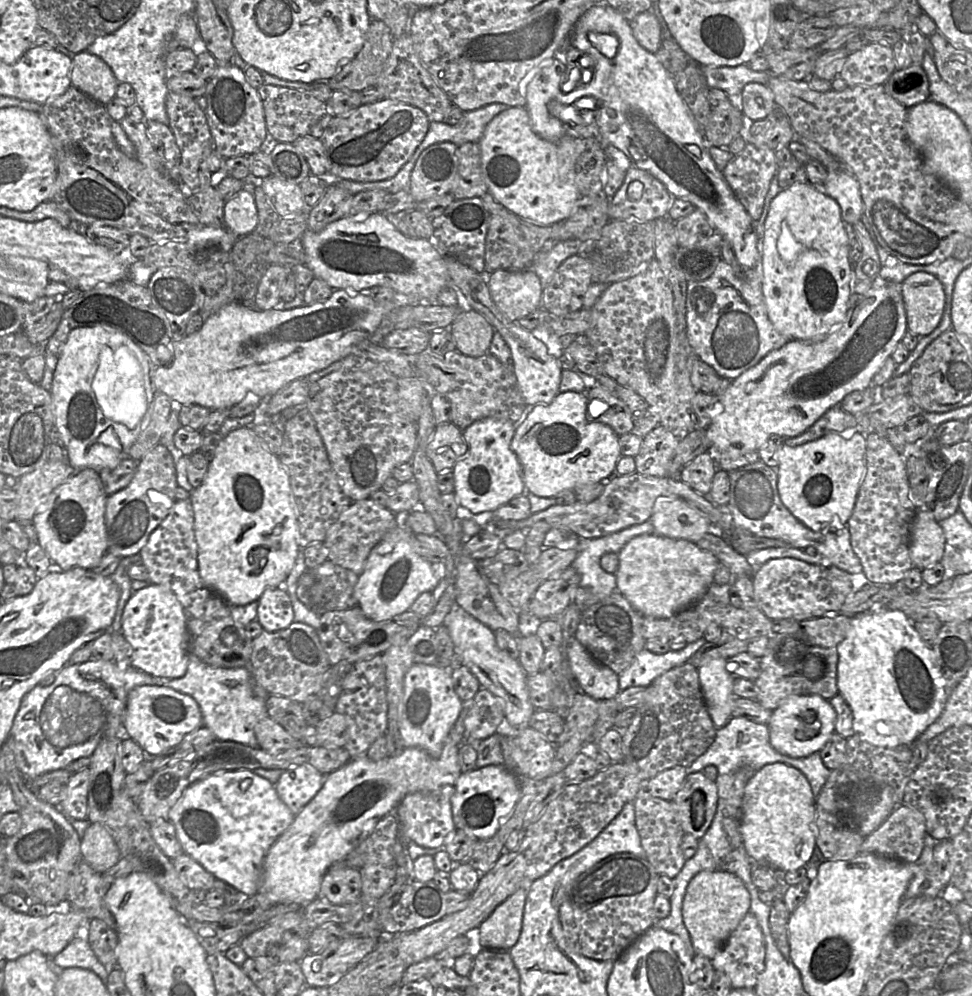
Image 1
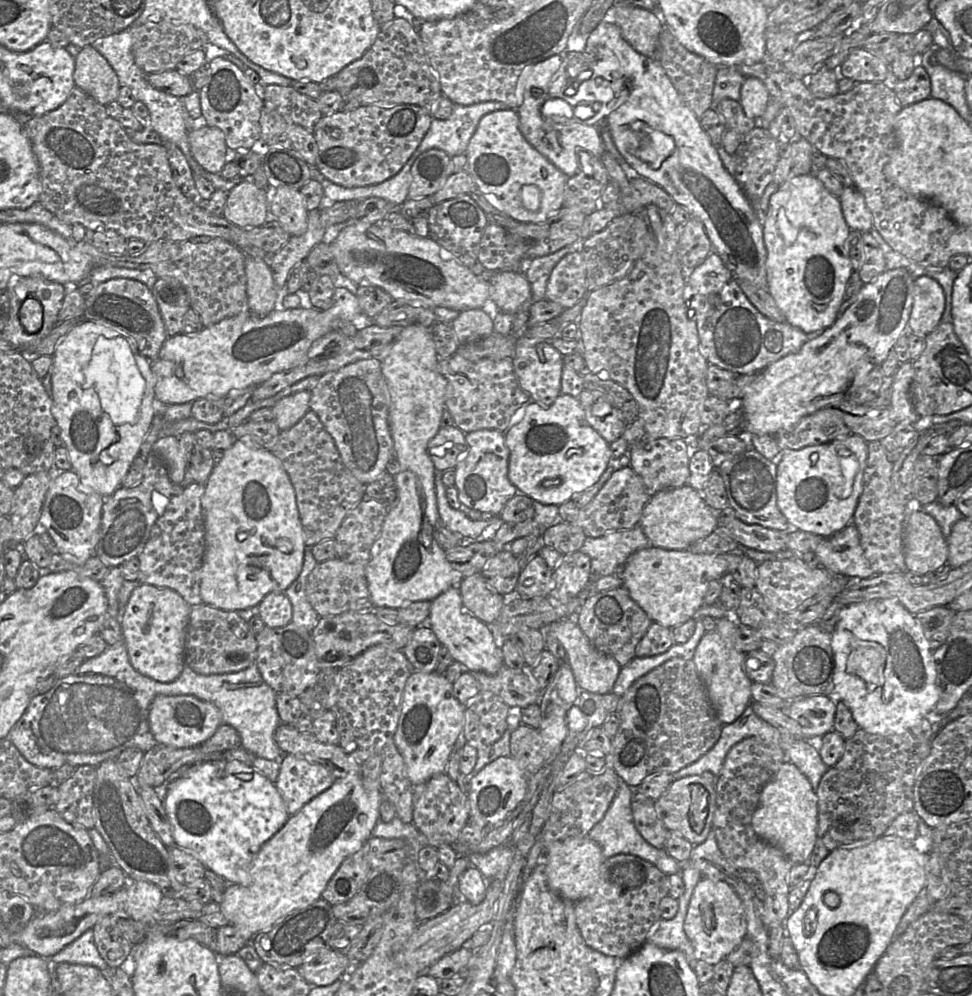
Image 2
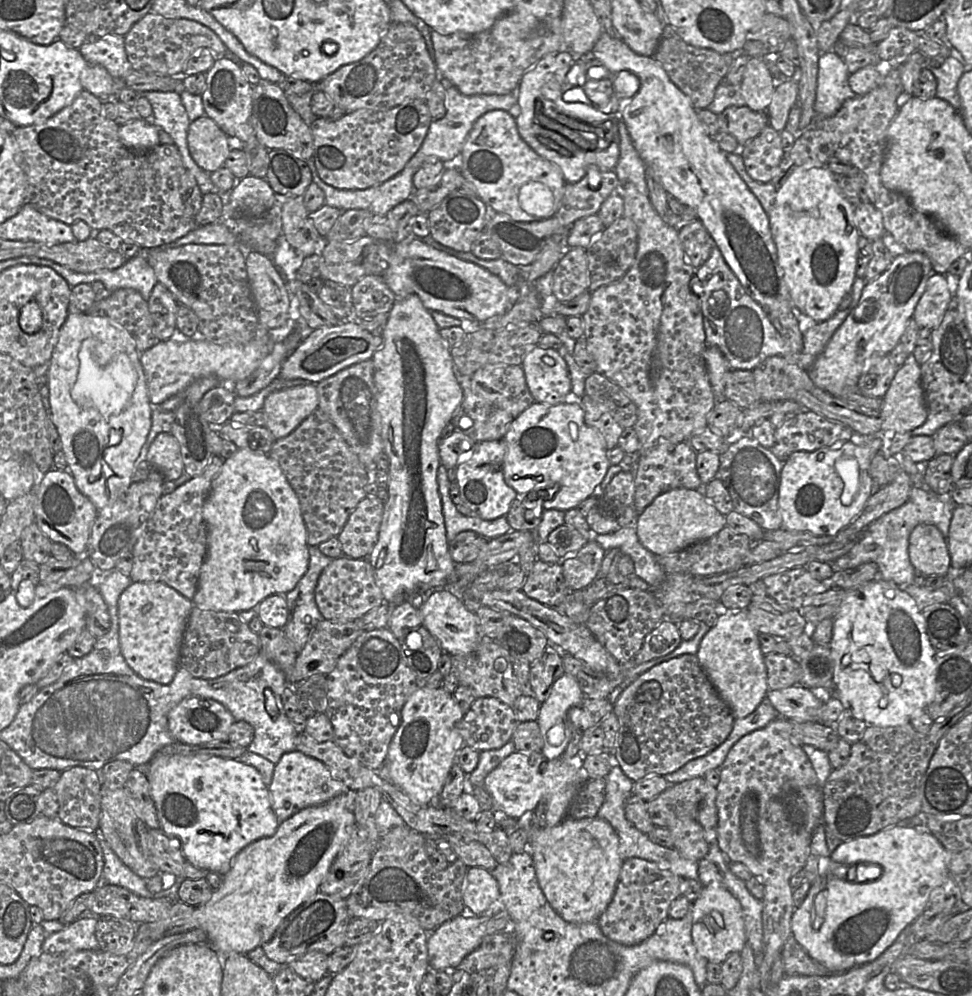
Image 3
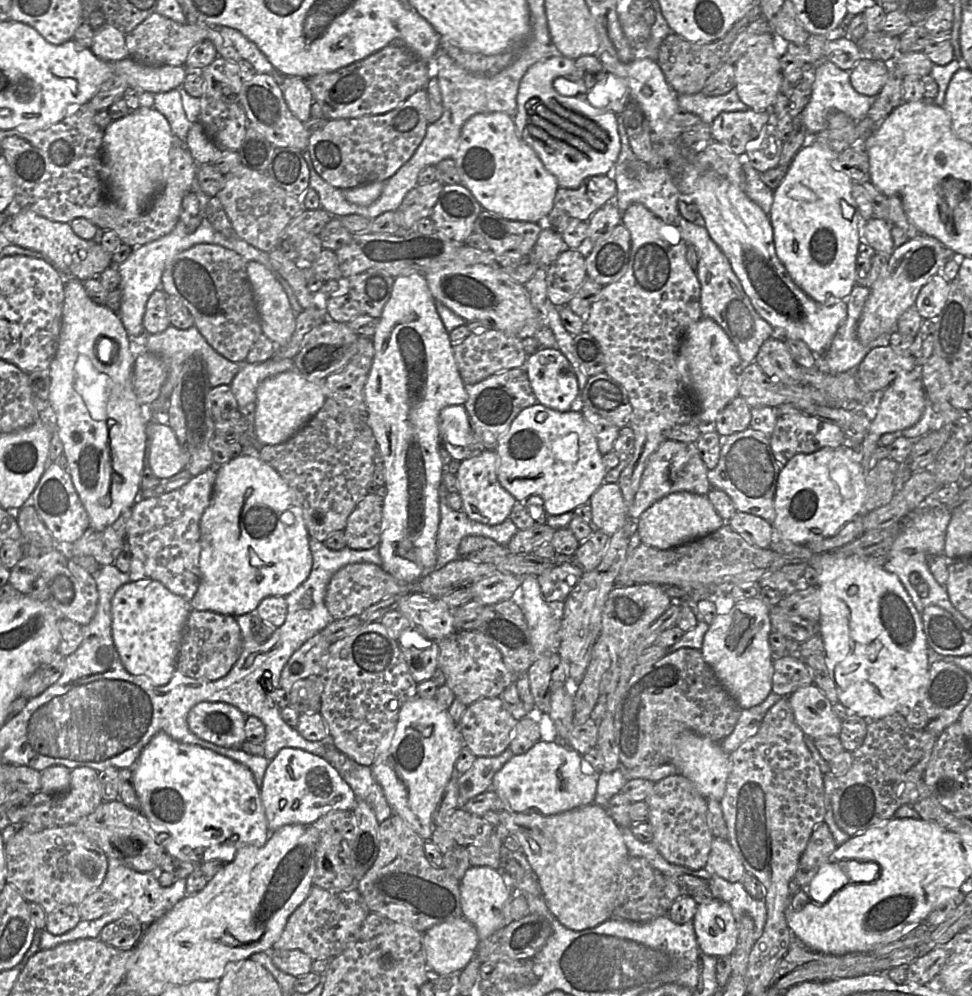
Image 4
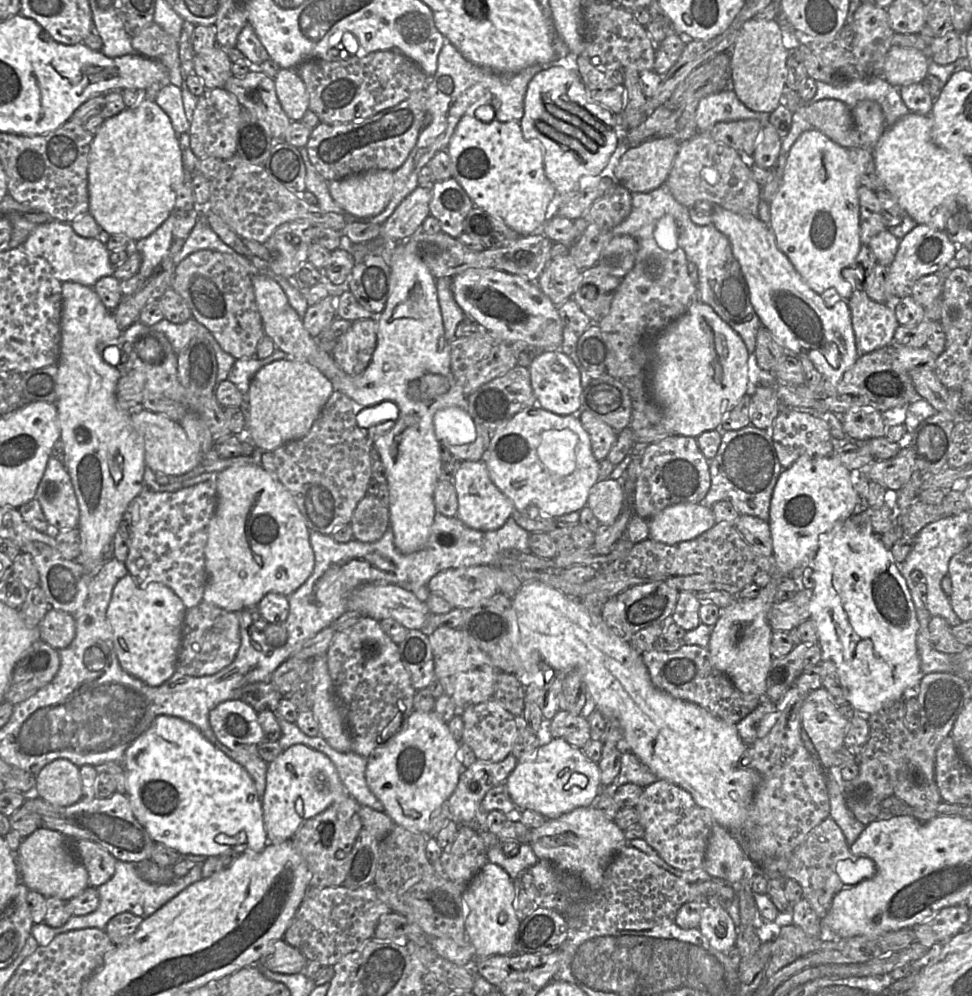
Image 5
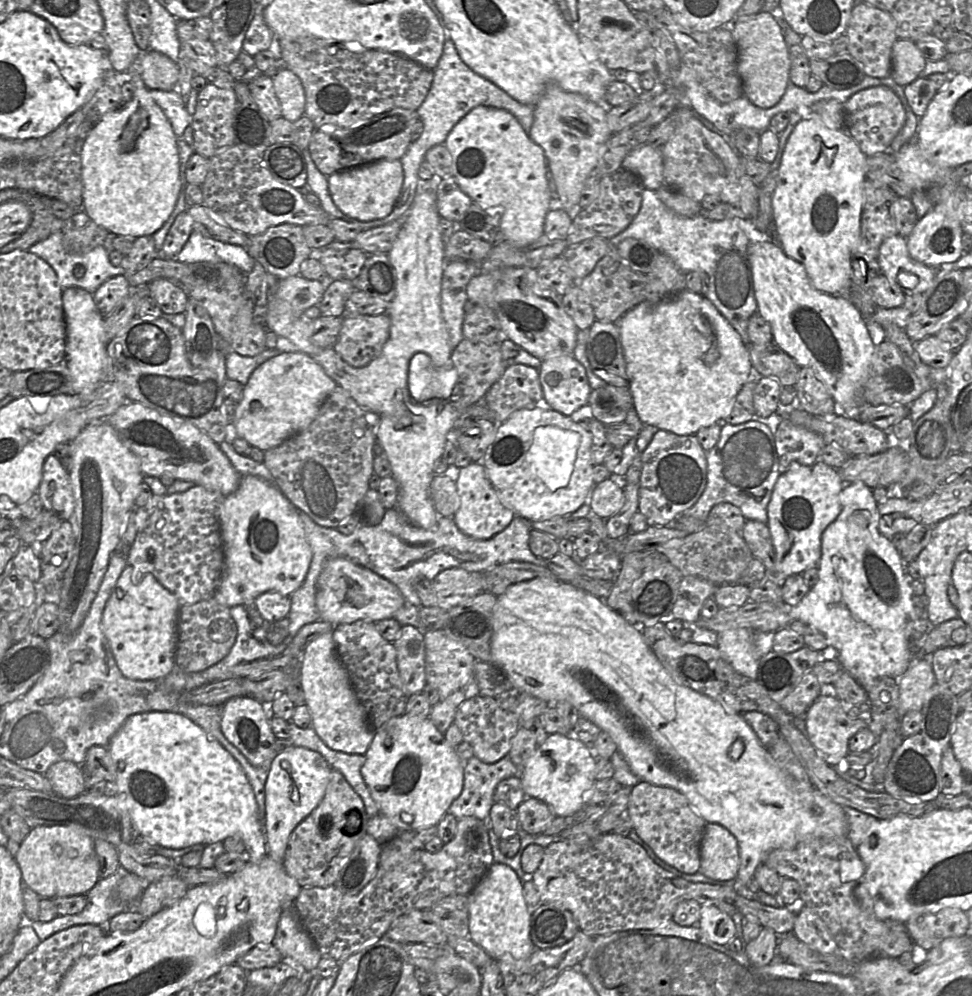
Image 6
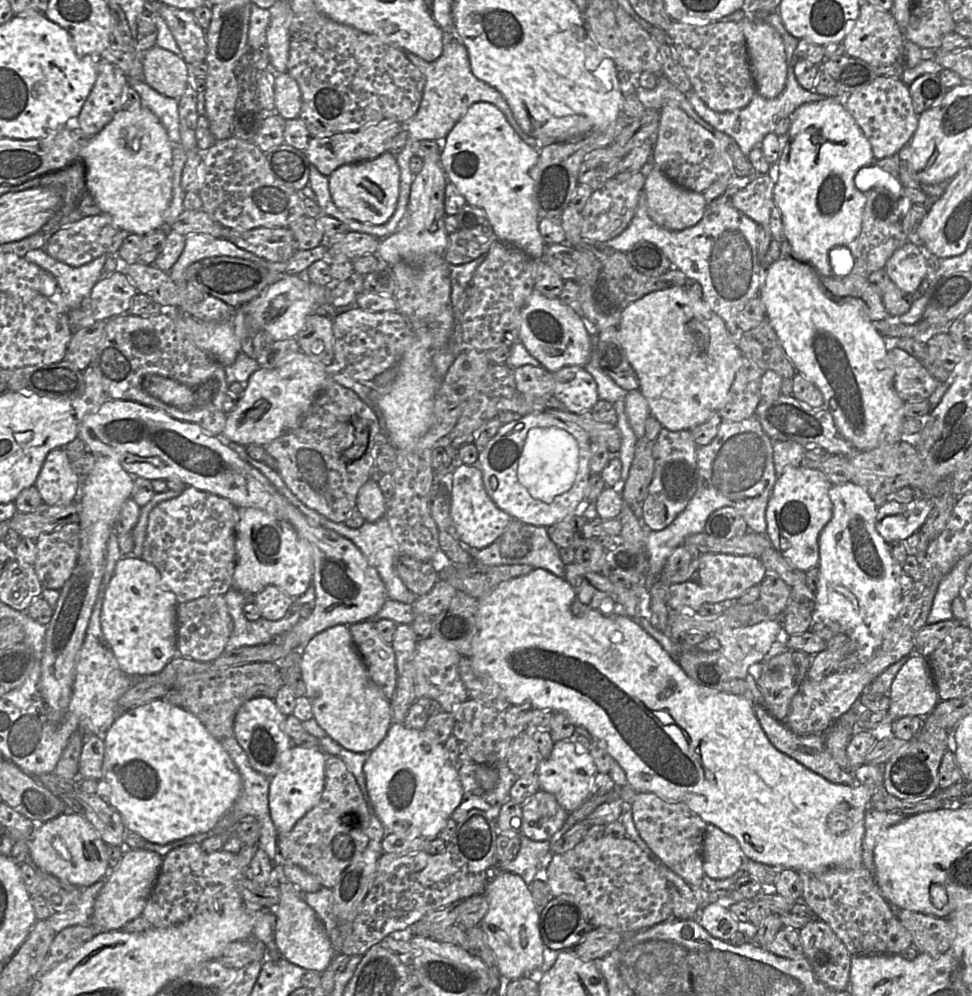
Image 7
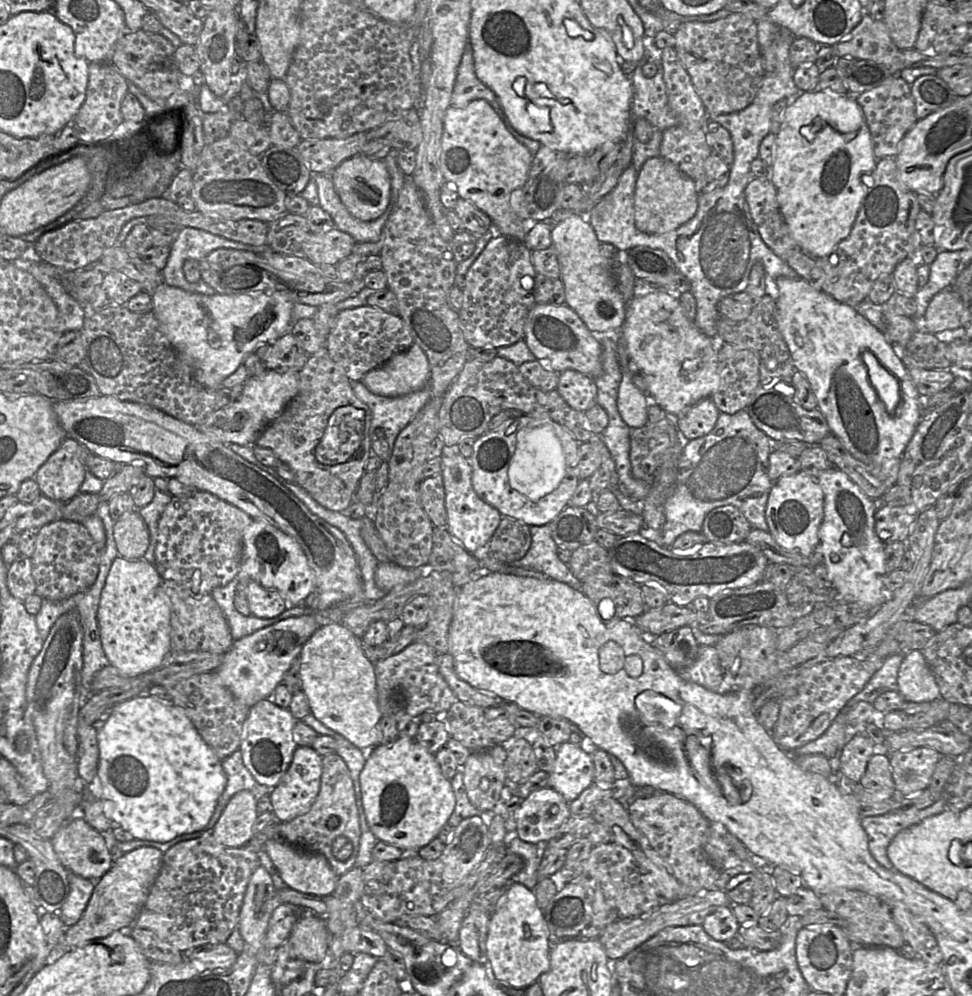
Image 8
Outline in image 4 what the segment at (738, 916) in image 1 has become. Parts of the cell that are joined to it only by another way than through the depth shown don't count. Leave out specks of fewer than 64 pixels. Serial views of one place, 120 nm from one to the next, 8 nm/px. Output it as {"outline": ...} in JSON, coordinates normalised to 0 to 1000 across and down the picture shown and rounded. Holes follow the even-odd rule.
{"outline":[[[743,904],[719,908],[712,926],[719,951],[729,960],[750,960],[760,946],[753,913]]]}

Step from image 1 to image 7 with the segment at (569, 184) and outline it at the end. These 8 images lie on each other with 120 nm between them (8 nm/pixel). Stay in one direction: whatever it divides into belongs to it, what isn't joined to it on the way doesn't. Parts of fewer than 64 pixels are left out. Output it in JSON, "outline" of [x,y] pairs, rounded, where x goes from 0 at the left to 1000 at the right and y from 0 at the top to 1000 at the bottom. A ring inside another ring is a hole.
{"outline":[[[487,103],[461,134],[454,154],[454,164],[462,183],[478,198],[481,205],[497,210],[508,236],[528,246],[549,261],[557,260],[562,245],[555,234],[549,199],[549,170],[553,150],[540,144],[508,104]]]}

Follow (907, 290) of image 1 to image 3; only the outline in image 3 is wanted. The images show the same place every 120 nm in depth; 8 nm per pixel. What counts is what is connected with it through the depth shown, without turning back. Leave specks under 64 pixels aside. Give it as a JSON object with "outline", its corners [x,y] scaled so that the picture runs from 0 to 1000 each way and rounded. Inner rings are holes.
{"outline":[[[959,275],[954,281],[952,292],[945,300],[938,320],[945,329],[963,330],[970,321],[978,301],[978,294],[972,276]]]}

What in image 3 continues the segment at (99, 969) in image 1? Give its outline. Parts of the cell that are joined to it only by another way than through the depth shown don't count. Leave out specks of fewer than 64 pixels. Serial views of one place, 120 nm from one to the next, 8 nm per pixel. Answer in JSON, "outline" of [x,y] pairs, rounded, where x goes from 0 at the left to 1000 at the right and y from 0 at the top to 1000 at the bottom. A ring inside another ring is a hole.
{"outline":[[[90,921],[66,930],[62,935],[48,938],[43,956],[61,959],[82,954],[102,954],[98,940],[100,926],[100,921]]]}

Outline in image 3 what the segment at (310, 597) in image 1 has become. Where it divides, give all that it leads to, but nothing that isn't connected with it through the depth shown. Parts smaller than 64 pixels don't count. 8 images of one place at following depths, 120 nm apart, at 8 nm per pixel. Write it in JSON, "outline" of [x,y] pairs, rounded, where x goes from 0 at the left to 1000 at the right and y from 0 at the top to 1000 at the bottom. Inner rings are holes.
{"outline":[[[356,558],[344,560],[331,573],[325,590],[324,603],[333,621],[359,624],[370,621],[376,615],[395,605],[395,599],[386,584],[385,573],[378,561]]]}

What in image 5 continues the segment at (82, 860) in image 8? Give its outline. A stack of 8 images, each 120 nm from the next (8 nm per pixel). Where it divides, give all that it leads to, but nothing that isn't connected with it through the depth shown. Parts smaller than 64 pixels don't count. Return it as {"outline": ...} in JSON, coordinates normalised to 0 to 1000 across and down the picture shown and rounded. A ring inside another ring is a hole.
{"outline":[[[39,831],[24,841],[15,857],[22,886],[47,902],[72,904],[92,891],[91,876],[79,861],[73,844],[58,833]]]}

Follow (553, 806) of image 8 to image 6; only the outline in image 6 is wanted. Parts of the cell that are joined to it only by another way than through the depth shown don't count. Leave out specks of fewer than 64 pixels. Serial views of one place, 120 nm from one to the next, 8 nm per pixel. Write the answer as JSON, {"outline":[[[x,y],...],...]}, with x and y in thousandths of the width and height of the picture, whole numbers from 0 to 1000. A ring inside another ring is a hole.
{"outline":[[[542,800],[532,811],[535,831],[545,838],[556,838],[573,820],[569,813],[555,802]]]}

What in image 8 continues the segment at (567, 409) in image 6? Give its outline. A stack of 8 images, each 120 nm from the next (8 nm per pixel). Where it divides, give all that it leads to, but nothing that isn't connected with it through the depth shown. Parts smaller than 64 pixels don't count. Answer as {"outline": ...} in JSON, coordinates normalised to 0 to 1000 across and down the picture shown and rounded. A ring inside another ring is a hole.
{"outline":[[[594,371],[578,372],[572,392],[592,412],[604,414],[614,405],[615,391],[611,380]]]}

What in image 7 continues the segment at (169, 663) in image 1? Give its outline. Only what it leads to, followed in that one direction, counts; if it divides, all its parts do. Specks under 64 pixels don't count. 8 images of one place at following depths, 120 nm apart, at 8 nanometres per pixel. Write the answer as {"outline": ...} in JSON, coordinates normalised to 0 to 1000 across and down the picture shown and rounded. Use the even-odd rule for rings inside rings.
{"outline":[[[126,558],[108,593],[104,632],[124,673],[134,680],[165,676],[183,658],[183,603],[164,573],[145,560]]]}

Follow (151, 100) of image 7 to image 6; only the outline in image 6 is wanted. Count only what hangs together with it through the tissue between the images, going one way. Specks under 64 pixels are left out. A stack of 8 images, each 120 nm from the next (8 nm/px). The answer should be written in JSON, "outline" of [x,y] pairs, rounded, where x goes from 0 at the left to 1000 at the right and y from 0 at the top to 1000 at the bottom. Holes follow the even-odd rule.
{"outline":[[[182,89],[175,91],[153,90],[153,93],[173,118],[182,139],[186,139],[190,130],[197,127],[199,118],[193,113],[186,94]]]}

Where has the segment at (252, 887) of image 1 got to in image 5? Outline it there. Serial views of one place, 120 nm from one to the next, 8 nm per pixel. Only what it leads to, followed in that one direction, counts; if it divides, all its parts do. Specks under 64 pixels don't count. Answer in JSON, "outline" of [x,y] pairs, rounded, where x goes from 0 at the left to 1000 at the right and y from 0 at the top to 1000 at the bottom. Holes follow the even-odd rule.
{"outline":[[[162,719],[154,730],[134,747],[128,756],[126,764],[121,766],[124,766],[128,770],[131,799],[137,816],[142,824],[149,830],[158,845],[167,846],[185,857],[210,858],[213,861],[217,859],[224,860],[230,856],[241,856],[243,858],[247,858],[251,855],[265,856],[276,847],[269,802],[264,796],[260,782],[247,767],[224,752],[199,727],[179,719]]]}

